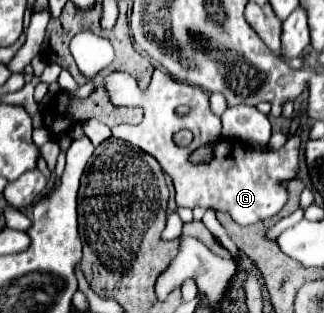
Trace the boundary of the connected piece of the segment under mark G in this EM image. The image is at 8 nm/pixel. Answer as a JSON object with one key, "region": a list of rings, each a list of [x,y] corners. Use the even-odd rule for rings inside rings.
{"region":[[[155,69],[151,85],[147,91],[139,91],[137,81],[130,74],[122,71],[112,72],[103,81],[109,101],[119,105],[133,105],[143,107],[143,123],[139,125],[117,125],[111,129],[113,137],[123,139],[131,145],[137,145],[145,153],[153,155],[163,171],[173,179],[177,205],[179,207],[211,207],[215,211],[227,211],[235,223],[239,225],[253,225],[257,221],[269,219],[277,215],[285,201],[287,191],[279,185],[283,179],[293,179],[299,169],[299,137],[291,135],[289,141],[277,151],[263,151],[253,153],[243,143],[219,143],[219,129],[221,121],[209,109],[209,93],[201,87],[193,87],[181,81],[175,81],[167,73]],[[179,105],[187,105],[189,113],[179,115],[175,109]],[[179,129],[191,129],[193,141],[189,147],[175,147],[173,133]],[[201,145],[213,145],[213,157],[209,163],[191,165],[189,155]]]}

